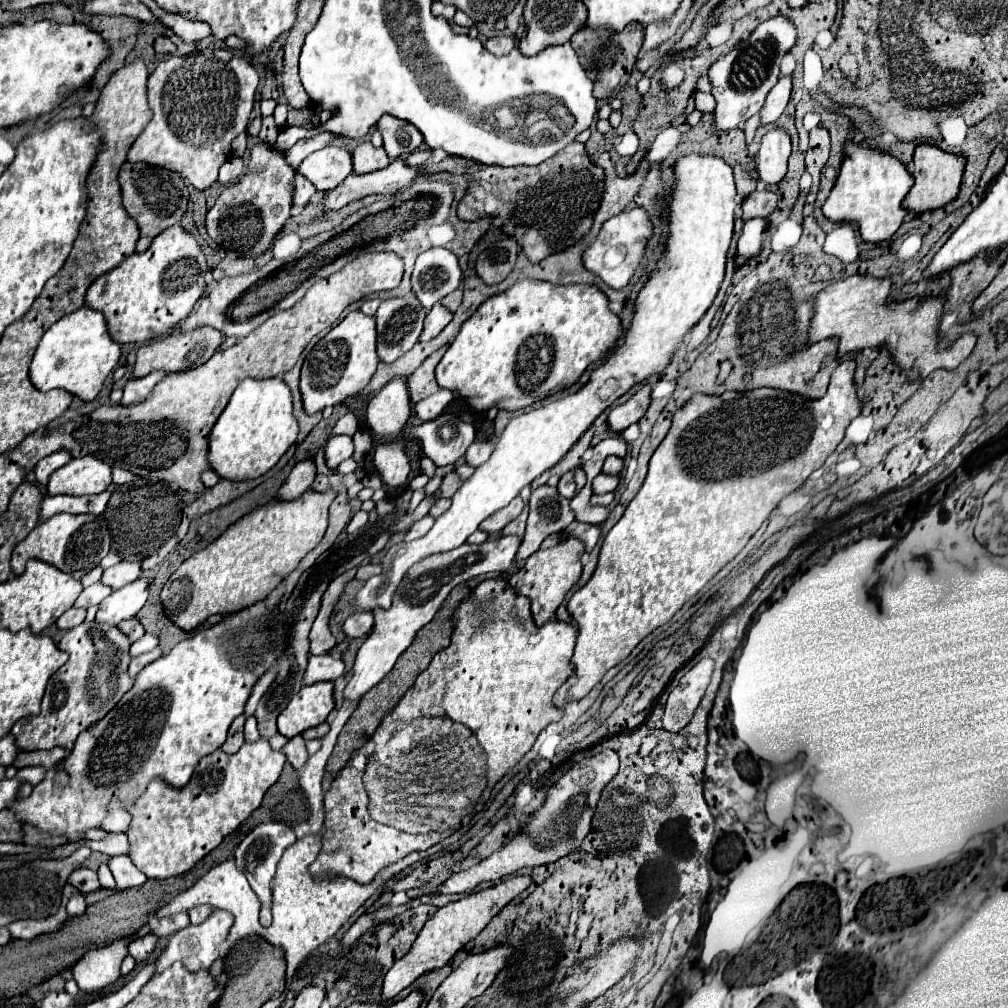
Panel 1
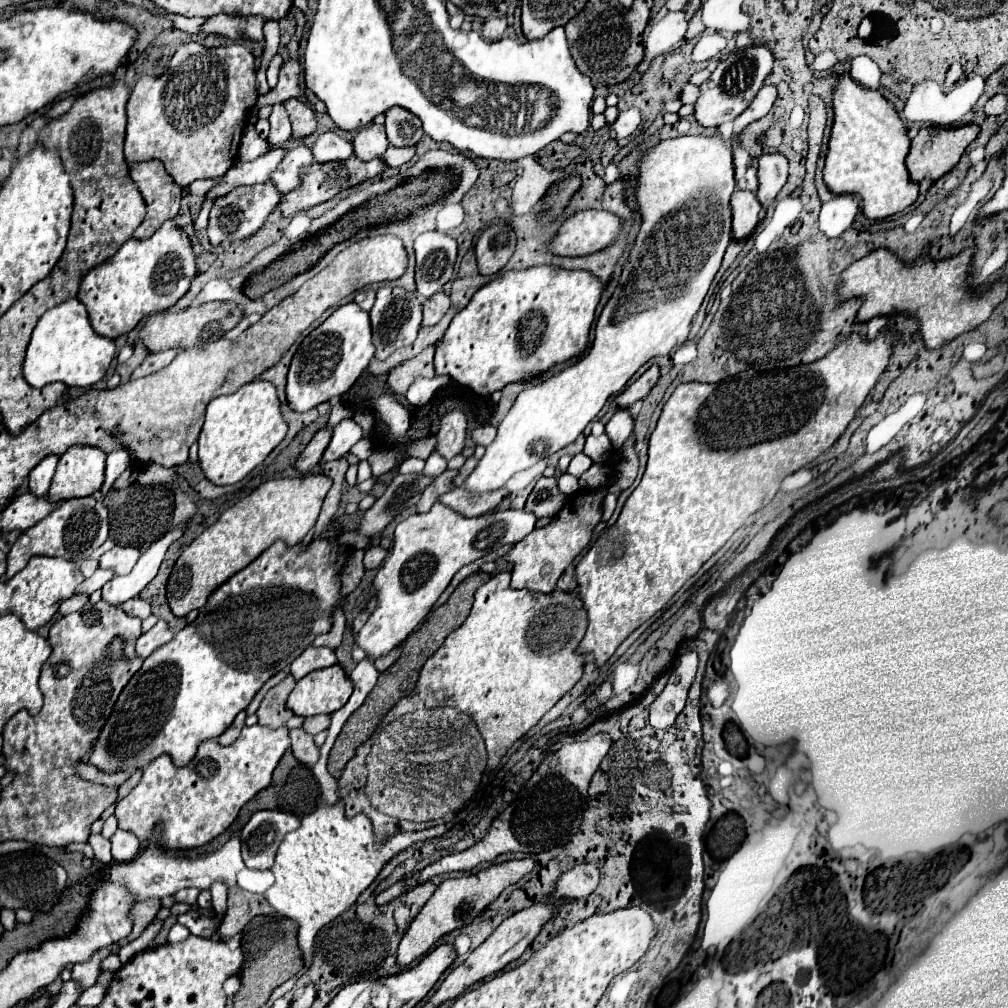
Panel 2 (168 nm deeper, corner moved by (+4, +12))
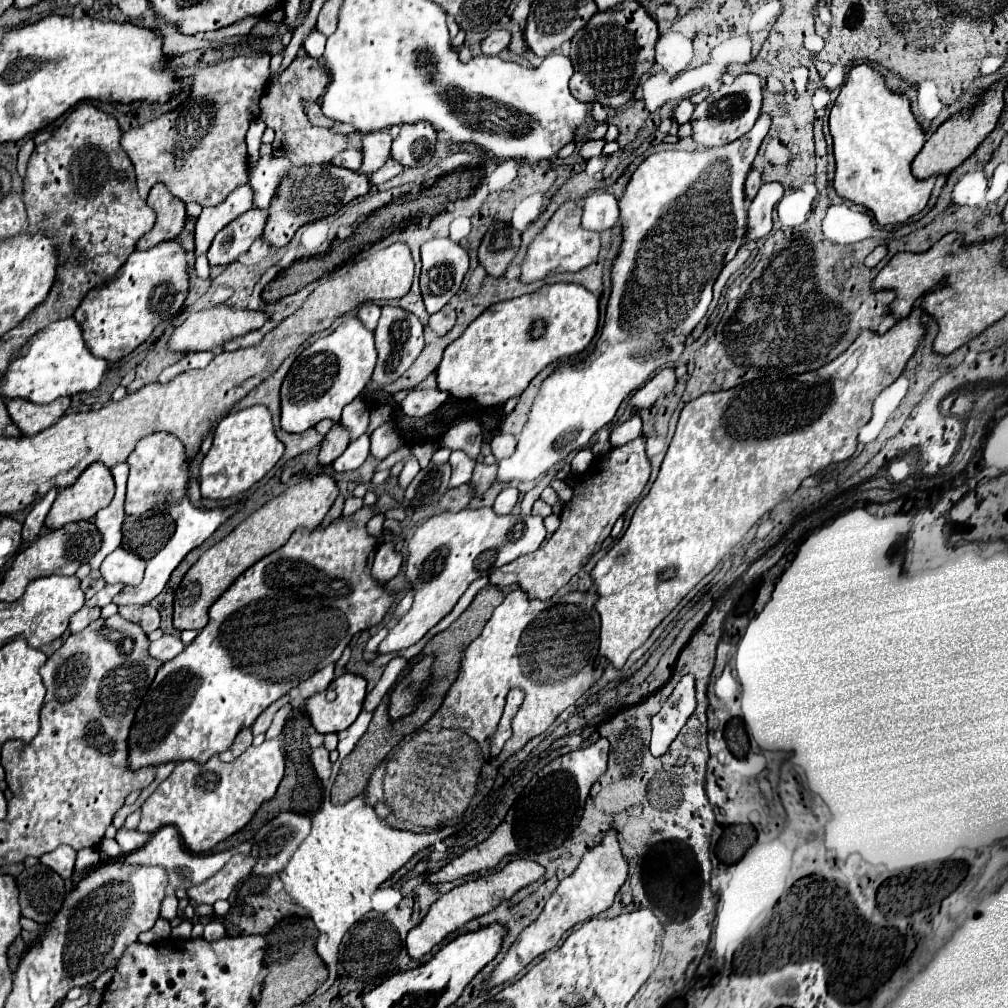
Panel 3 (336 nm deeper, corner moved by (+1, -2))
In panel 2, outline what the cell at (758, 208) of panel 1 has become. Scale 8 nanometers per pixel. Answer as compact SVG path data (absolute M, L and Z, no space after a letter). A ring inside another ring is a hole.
M756 162L746 170L746 174L738 180L738 188L740 190L750 190L756 192L758 190L758 176L756 176Z

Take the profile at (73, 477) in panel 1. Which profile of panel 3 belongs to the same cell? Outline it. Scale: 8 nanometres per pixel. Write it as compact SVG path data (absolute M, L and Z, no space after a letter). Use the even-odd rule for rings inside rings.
M95 462L81 474L81 478L73 486L59 490L59 494L57 494L49 514L45 518L45 526L51 528L51 530L57 530L57 528L63 528L69 522L91 520L97 514L97 510L111 504L113 494L115 494L115 484L113 484L113 476L111 476L109 468L105 468L101 462Z

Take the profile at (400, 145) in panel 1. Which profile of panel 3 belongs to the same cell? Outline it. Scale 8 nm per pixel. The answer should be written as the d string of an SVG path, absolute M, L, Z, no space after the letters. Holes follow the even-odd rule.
M429 122L403 124L399 136L393 140L391 158L405 168L419 168L433 158L435 144L437 132Z

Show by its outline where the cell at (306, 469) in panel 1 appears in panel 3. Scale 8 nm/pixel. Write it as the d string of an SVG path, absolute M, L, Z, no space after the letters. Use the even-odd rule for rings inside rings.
M333 424L333 428L327 432L327 436L321 442L321 452L319 452L319 462L323 466L331 464L335 458L339 458L345 448L349 446L351 436L347 432L347 428L343 428L341 424Z

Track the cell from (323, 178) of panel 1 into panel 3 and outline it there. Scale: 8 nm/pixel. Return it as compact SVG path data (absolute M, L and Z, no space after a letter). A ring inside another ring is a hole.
M343 150L343 152L339 152L339 154L333 158L333 164L357 172L359 166L361 166L361 158L363 158L363 156L361 156L359 150Z

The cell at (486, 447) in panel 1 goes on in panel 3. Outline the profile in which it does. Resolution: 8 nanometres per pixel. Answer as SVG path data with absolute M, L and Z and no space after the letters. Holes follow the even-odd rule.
M497 434L493 440L491 440L491 452L497 460L503 460L503 458L509 458L517 448L517 436L513 434Z

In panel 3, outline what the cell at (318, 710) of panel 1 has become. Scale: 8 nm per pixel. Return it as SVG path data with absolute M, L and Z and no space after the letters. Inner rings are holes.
M343 674L335 682L337 700L329 702L325 698L325 692L315 694L307 700L307 714L311 718L311 724L317 732L329 734L329 732L341 732L349 728L355 718L361 712L363 698L367 694L365 678L357 674Z

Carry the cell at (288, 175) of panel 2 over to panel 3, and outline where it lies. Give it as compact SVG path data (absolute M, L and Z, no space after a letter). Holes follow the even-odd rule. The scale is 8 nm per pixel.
M261 156L255 170L251 170L249 184L253 188L253 206L267 210L271 204L271 198L275 196L275 190L279 186L279 180L283 180L283 174L287 174L287 168L291 162L285 158L275 156Z

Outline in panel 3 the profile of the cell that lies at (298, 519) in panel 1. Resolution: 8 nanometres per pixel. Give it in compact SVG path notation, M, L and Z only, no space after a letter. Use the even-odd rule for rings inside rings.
M317 474L287 488L283 494L253 512L227 538L211 546L195 566L189 568L175 592L173 626L177 630L203 630L207 626L207 610L231 586L231 582L235 582L257 560L281 548L297 528L313 530L315 526L319 526L337 496L339 488L335 480L327 474Z

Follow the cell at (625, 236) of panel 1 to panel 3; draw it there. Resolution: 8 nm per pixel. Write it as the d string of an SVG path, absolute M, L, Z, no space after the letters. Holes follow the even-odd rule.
M565 202L551 216L545 228L535 236L535 240L529 244L527 256L521 262L519 282L535 282L535 280L545 278L547 274L557 274L557 272L579 272L581 268L597 260L599 246L601 246L601 236L581 226L581 214L577 212L577 204Z

